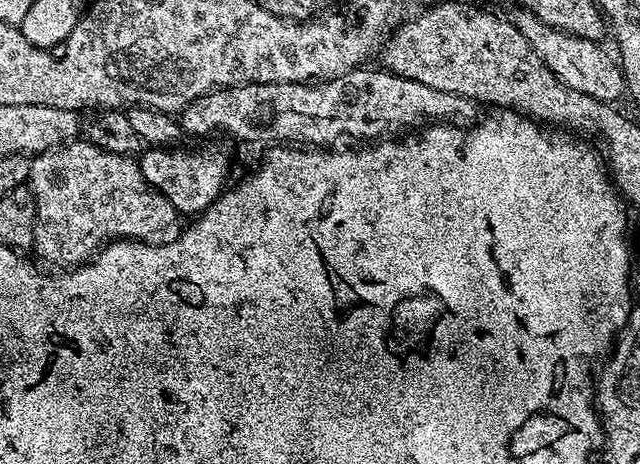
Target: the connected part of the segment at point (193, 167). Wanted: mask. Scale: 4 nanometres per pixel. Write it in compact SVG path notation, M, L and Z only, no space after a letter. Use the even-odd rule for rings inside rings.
M228 140L220 141L224 142L204 142L193 150L145 149L138 158L142 176L159 194L166 196L166 200L181 215L198 216L211 202L220 197L226 186L224 177L232 164L233 143Z

